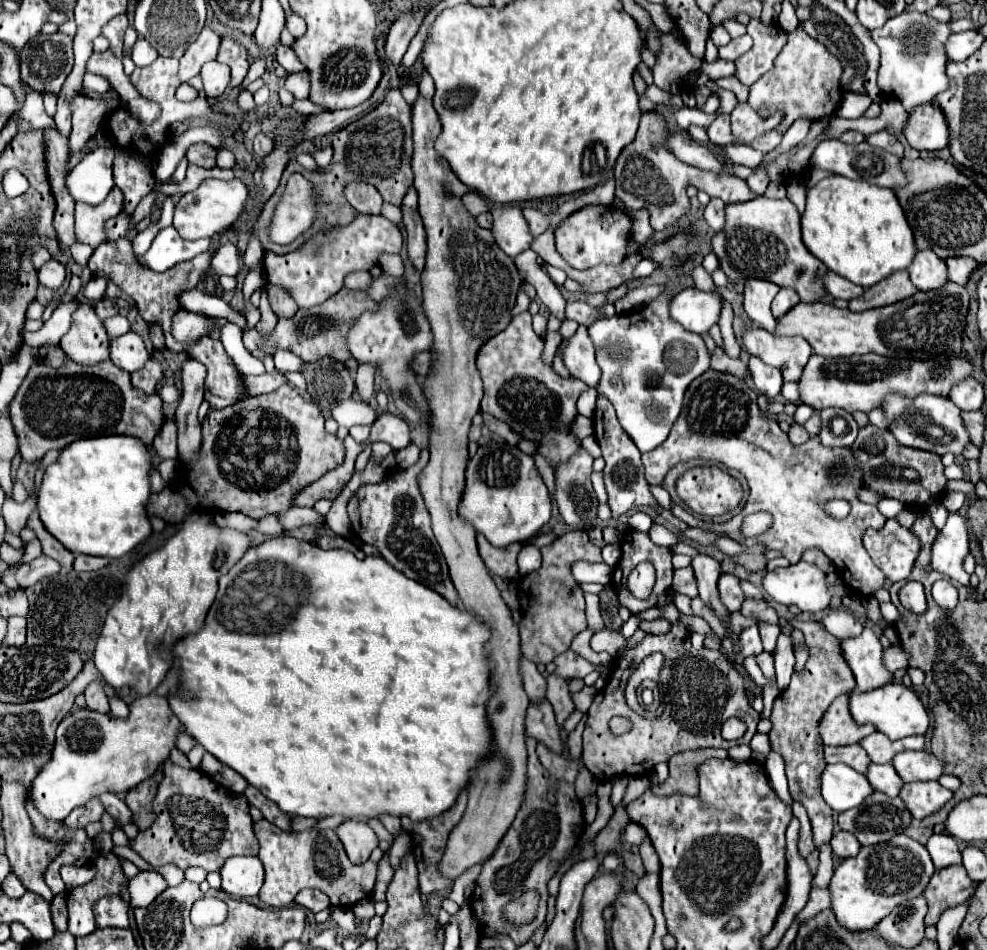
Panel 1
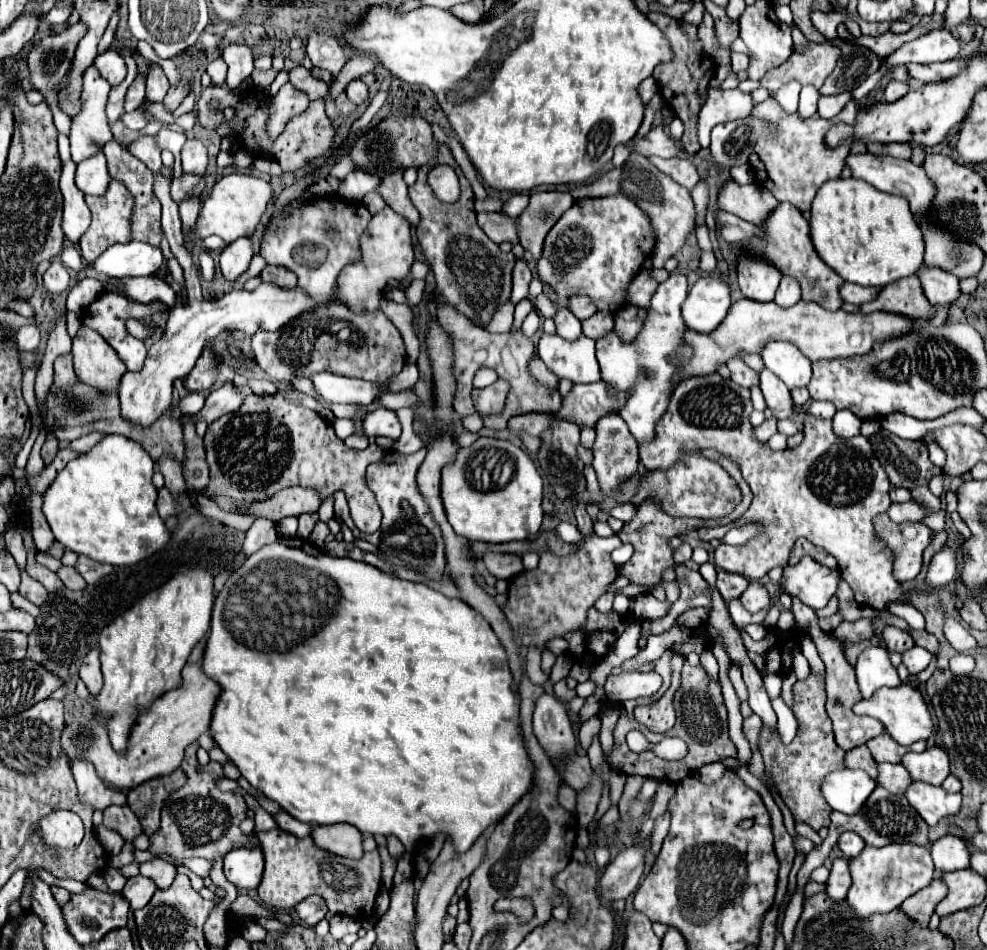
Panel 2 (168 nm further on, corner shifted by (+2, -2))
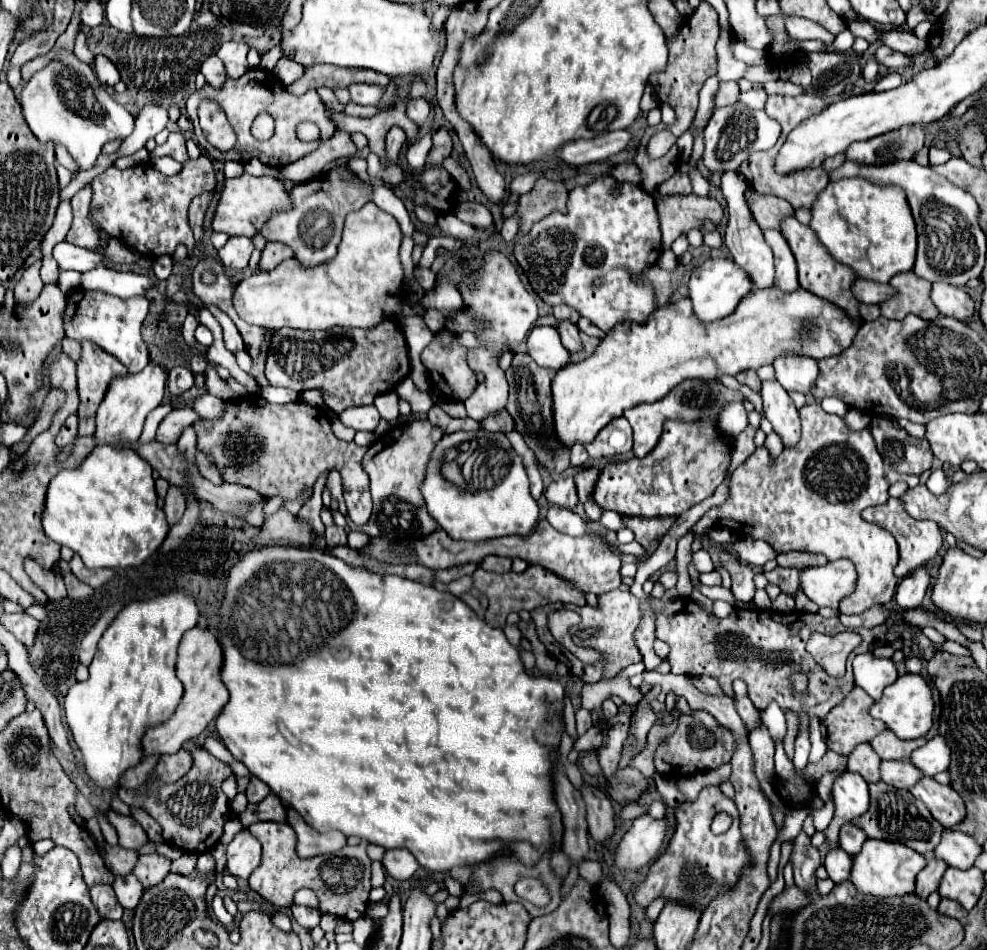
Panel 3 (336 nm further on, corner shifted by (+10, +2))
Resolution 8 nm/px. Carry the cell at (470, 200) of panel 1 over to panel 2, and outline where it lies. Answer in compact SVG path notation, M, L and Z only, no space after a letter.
M486 196L484 200L475 200L474 208L476 212L500 212L502 208L502 200Z

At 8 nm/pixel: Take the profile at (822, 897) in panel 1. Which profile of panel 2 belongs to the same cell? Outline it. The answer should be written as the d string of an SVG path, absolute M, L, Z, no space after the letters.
M836 858L830 870L830 878L826 882L826 894L830 896L832 902L840 902L846 898L848 886L852 884L850 874L848 874L848 860Z

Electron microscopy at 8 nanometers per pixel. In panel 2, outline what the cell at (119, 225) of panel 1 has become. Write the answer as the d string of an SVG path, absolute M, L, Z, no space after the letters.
M114 140L104 146L104 154L106 154L106 158L108 158L108 168L110 168L112 178L124 182L124 186L126 186L126 188L132 192L132 196L134 196L134 212L132 212L132 220L130 220L132 240L144 240L144 242L150 242L150 244L160 246L162 240L161 204L153 193L153 172L138 158L130 156L128 152L124 152L124 148L122 148L118 142L114 142Z

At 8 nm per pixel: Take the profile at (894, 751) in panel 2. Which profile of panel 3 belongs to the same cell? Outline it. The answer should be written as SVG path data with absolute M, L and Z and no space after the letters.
M884 730L882 734L878 734L872 742L872 748L876 750L876 754L882 760L902 760L902 758L910 758L910 754L926 744L926 738L918 738L918 740L900 740L896 738L896 734L892 730Z

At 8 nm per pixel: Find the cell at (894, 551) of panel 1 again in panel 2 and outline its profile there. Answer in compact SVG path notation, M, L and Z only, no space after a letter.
M886 514L874 518L874 534L894 556L894 578L914 580L922 568L922 552L932 540L932 530L922 522L892 522Z

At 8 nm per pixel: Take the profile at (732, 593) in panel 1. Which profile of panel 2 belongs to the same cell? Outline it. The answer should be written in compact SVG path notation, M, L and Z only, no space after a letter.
M718 568L718 582L716 582L722 598L726 602L734 600L734 598L740 598L740 594L748 588L748 580L744 576L738 576L738 574L730 574L730 572L724 572Z

